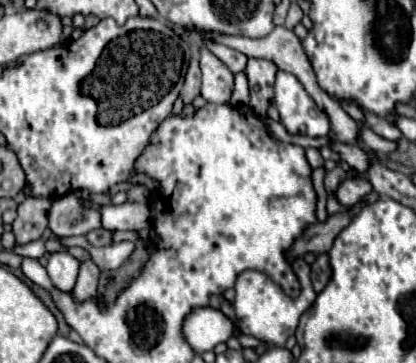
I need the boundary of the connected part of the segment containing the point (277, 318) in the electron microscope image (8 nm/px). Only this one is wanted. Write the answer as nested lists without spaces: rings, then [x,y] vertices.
[[[299,258],[297,262],[291,262],[291,266],[293,266],[293,272],[297,274],[297,278],[301,282],[301,292],[299,292],[297,298],[289,298],[269,276],[265,276],[261,272],[245,270],[237,278],[237,284],[235,284],[237,296],[233,300],[233,306],[235,306],[235,316],[237,316],[235,326],[241,334],[255,336],[255,338],[265,340],[273,346],[285,346],[285,340],[295,334],[295,328],[297,328],[301,314],[315,302],[317,294],[311,286],[311,278],[309,278],[311,270],[305,264],[305,260]]]

